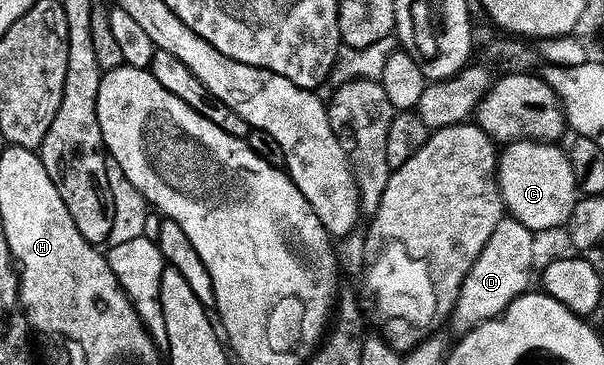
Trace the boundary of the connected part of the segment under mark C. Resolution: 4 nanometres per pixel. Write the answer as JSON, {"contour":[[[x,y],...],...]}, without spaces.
{"contour":[[[512,141],[507,149],[498,154],[497,176],[499,179],[499,194],[503,197],[506,212],[516,217],[525,227],[532,231],[539,229],[555,229],[566,226],[569,215],[577,200],[577,190],[573,179],[573,167],[569,163],[566,152],[555,143],[545,141]]]}

